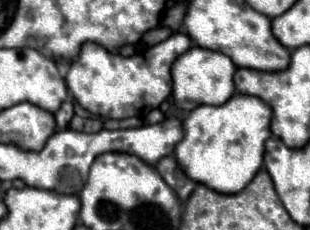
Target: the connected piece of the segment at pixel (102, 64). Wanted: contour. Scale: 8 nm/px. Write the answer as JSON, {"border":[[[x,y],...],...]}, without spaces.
{"border":[[[176,32],[168,40],[148,48],[146,52],[122,58],[120,54],[110,54],[98,44],[86,42],[80,50],[78,60],[70,64],[70,70],[66,74],[66,86],[74,100],[90,114],[104,118],[142,118],[168,98],[170,64],[190,46],[190,38],[182,32]]]}

